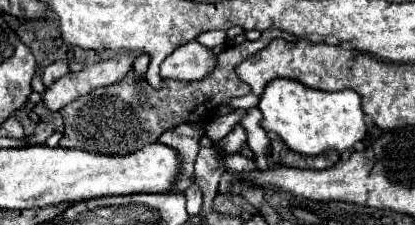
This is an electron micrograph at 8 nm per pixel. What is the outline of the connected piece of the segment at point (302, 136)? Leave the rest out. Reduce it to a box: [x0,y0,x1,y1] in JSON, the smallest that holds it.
[259,79,367,155]

